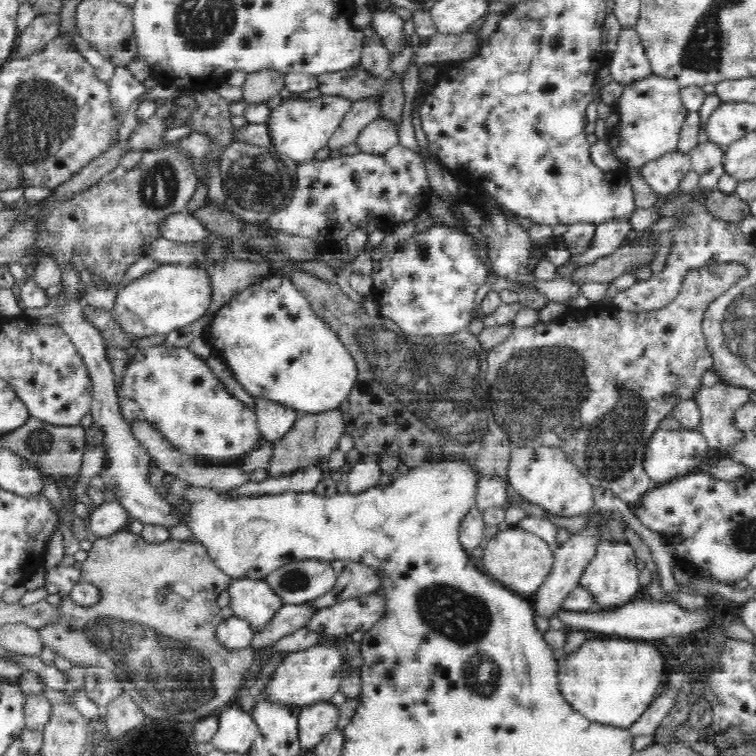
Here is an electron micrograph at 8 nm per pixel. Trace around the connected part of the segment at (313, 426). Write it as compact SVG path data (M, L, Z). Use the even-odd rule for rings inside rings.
M339 408L330 413L301 414L295 426L292 432L286 434L284 440L272 446L272 458L266 468L268 473L266 478L290 477L291 474L298 473L299 470L304 470L309 466L319 466L320 462L327 460L338 448L340 439L345 436L345 422Z

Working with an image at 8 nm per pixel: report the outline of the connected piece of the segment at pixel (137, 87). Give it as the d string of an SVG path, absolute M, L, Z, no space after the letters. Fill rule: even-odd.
M124 64L115 66L114 75L108 85L112 106L115 106L115 110L122 114L125 114L130 104L145 92L143 84L130 73L127 65Z

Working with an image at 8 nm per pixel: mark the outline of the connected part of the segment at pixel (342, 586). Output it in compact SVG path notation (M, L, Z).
M348 563L331 592L317 598L308 607L316 612L320 609L330 608L338 601L352 600L372 593L376 594L378 588L380 588L380 577L372 569L368 569L364 565Z

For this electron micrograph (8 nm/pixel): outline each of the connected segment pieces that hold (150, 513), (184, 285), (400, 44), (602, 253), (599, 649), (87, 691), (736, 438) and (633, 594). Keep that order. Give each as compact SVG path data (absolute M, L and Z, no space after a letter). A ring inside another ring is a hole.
M54 297L50 300L50 306L41 311L28 311L27 315L29 318L35 318L39 315L52 316L61 322L64 332L71 338L89 370L93 384L91 415L93 422L106 431L106 440L101 445L106 448L107 463L102 474L99 474L103 479L105 488L110 490L115 496L114 500L128 511L131 519L140 520L144 525L159 526L166 530L180 526L181 518L175 511L173 500L164 497L148 481L148 476L150 476L148 466L150 466L151 456L142 447L142 444L133 438L129 425L121 413L119 396L114 385L114 370L106 360L105 351L107 348L104 345L102 335L92 325L88 325L84 321L84 317L80 313L84 307L83 303L74 302L74 306L66 309L63 313L58 313L58 311L54 311L54 306L58 300L58 297Z
M163 264L158 270L128 281L118 290L114 307L109 310L118 329L132 340L166 336L204 316L211 304L210 279L198 267Z
M376 10L372 21L375 32L382 37L390 61L402 54L409 45L408 34L404 32L404 19L393 10Z
M606 222L597 226L598 234L587 253L574 256L573 260L580 264L592 264L599 258L610 256L617 248L626 241L633 228L629 222Z
M592 636L579 652L560 663L559 668L562 697L588 720L617 729L632 728L644 716L666 678L663 657L654 646L616 638Z
M85 668L83 694L99 708L99 711L106 711L112 700L121 693L122 686L112 672L104 668Z
M718 382L713 387L702 387L695 401L702 413L699 432L711 451L738 443L743 436L733 433L732 418L736 410L752 403L752 391Z
M600 543L596 546L588 566L584 567L582 576L578 580L578 587L588 591L592 597L594 611L615 611L627 604L639 600L640 571L636 568L634 549L622 543Z

